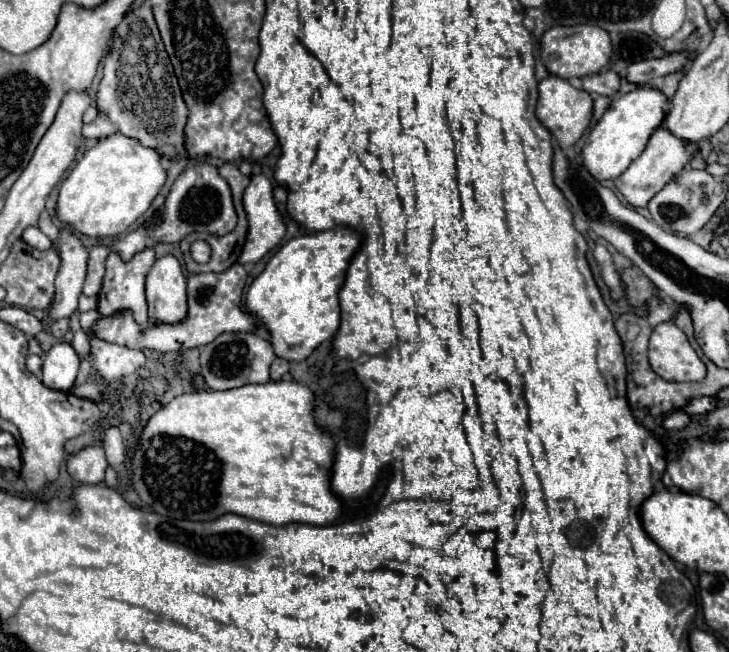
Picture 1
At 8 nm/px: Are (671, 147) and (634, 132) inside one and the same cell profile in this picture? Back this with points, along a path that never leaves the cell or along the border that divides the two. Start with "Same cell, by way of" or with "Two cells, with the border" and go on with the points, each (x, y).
Two cells, with the border (614, 181), (615, 178), (618, 178), (627, 170), (635, 158), (638, 158), (643, 153), (655, 130), (662, 125)

